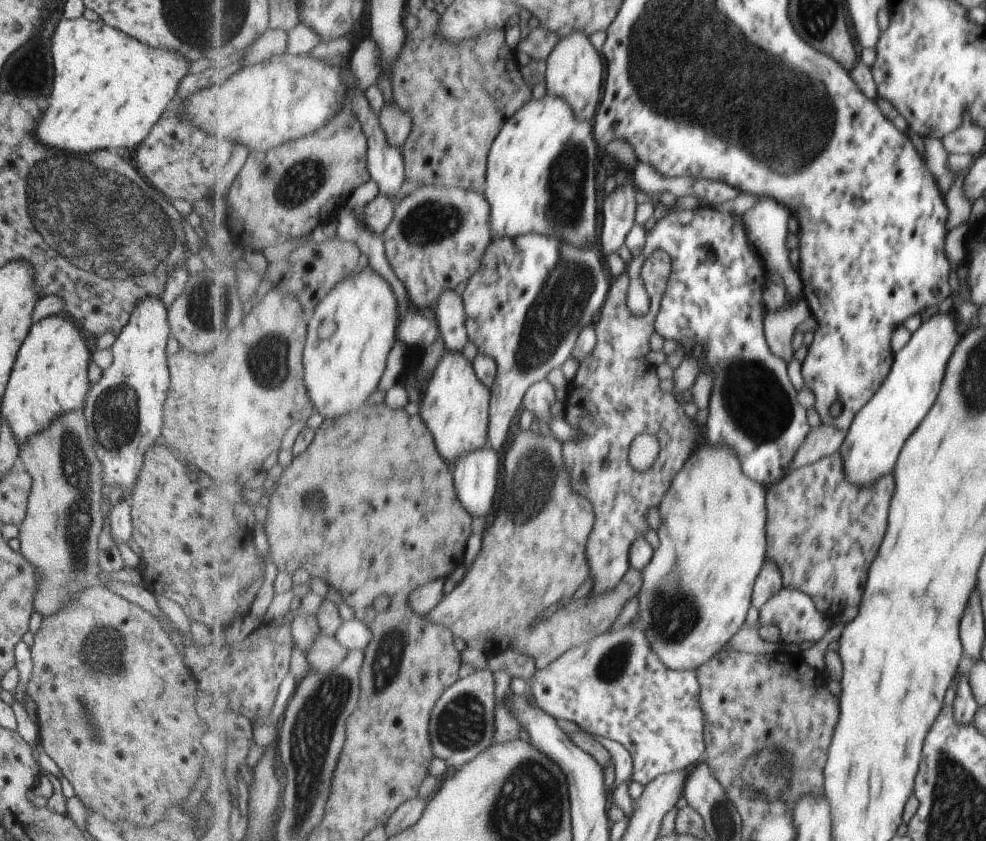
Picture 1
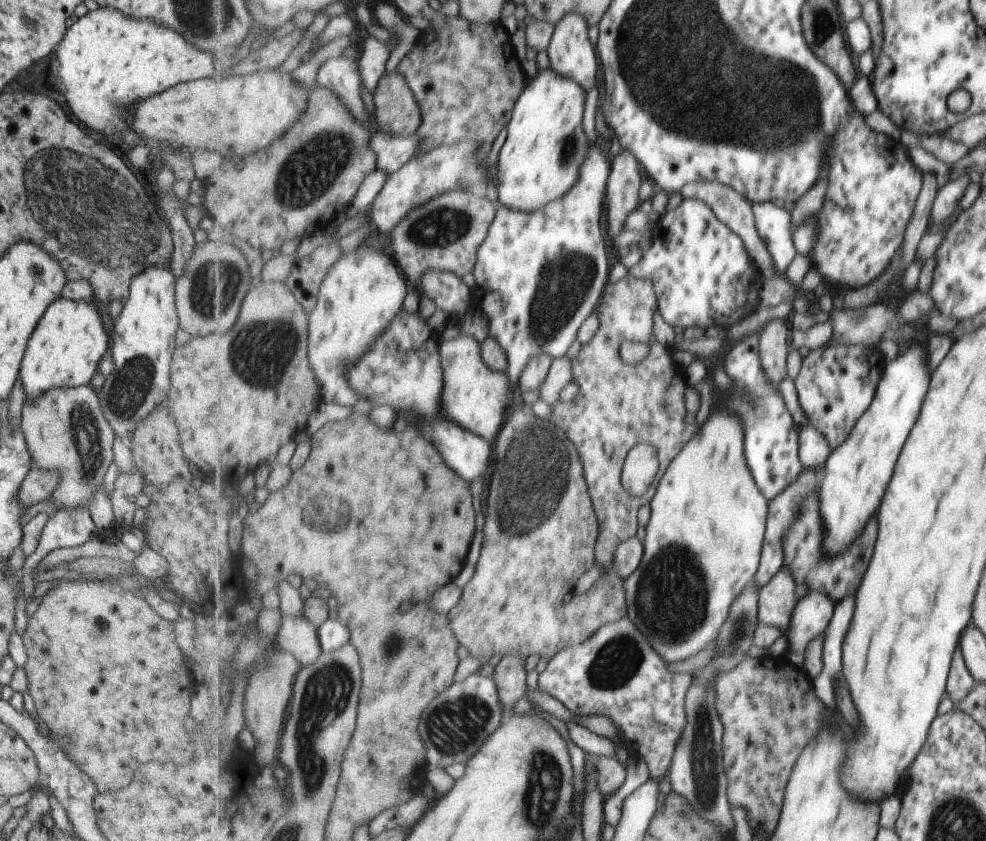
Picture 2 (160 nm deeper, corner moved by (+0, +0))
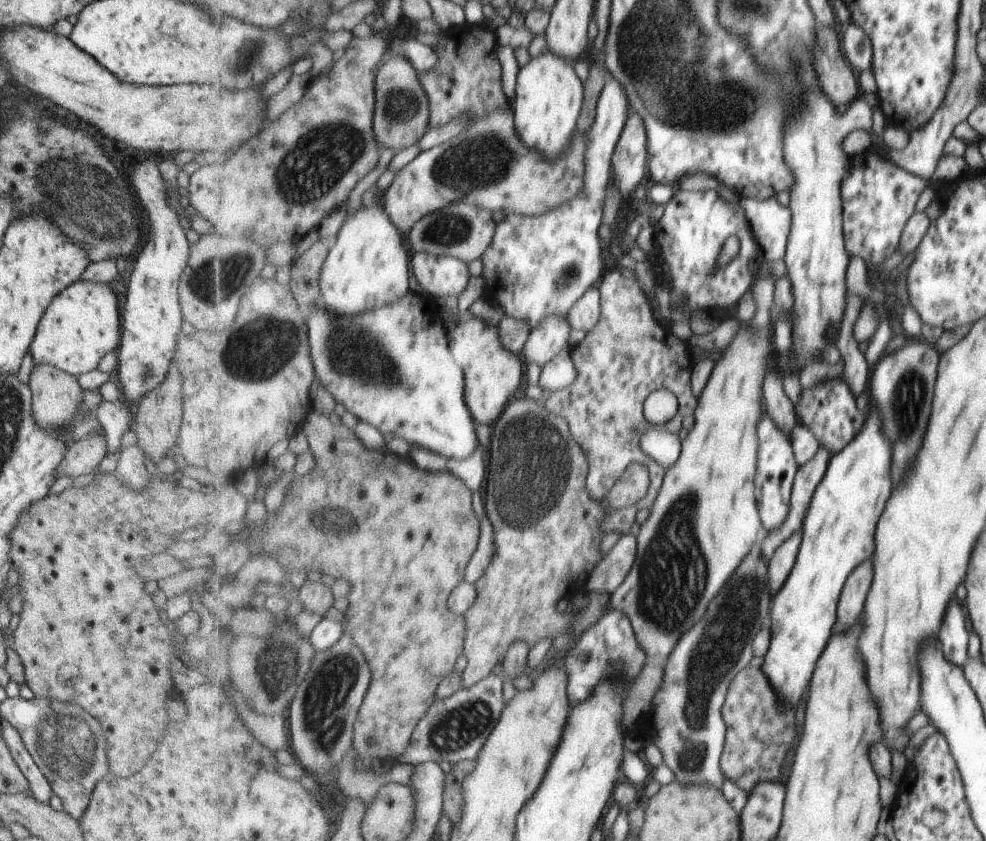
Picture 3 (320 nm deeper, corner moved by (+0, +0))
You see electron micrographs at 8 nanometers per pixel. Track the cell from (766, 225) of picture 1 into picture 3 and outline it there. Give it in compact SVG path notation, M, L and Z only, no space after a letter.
M744 197L740 204L744 206L754 233L757 234L757 240L763 249L765 261L772 264L784 260L788 247L789 232L791 232L791 208L783 206L776 197L765 200Z

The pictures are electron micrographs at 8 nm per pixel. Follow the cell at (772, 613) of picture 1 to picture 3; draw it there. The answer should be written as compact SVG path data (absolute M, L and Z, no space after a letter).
M804 529L796 530L775 552L769 560L769 588L772 596L775 596L785 581L790 577L795 566L797 555L802 543Z

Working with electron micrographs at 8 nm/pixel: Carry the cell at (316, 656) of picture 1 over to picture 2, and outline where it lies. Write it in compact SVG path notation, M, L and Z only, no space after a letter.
M282 615L277 636L272 642L281 651L293 654L302 667L317 662L317 658L323 654L318 628L304 616L295 618Z

